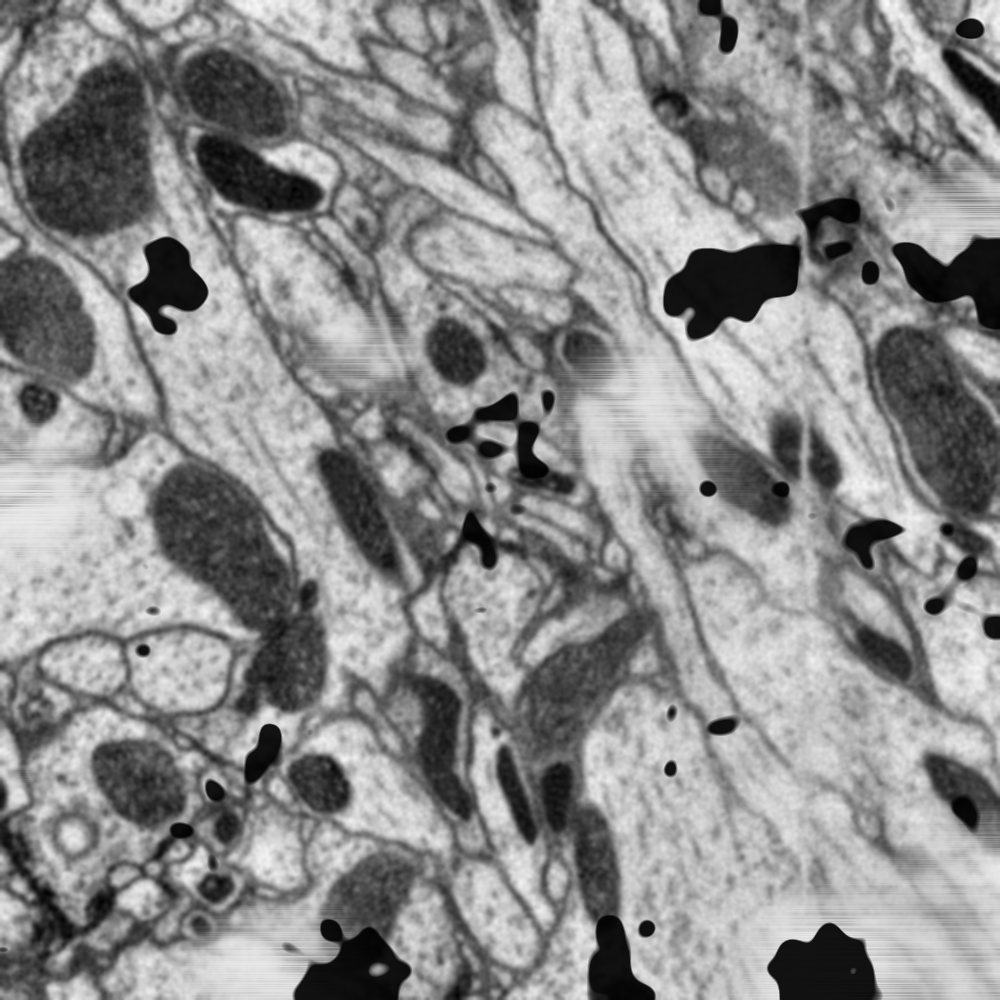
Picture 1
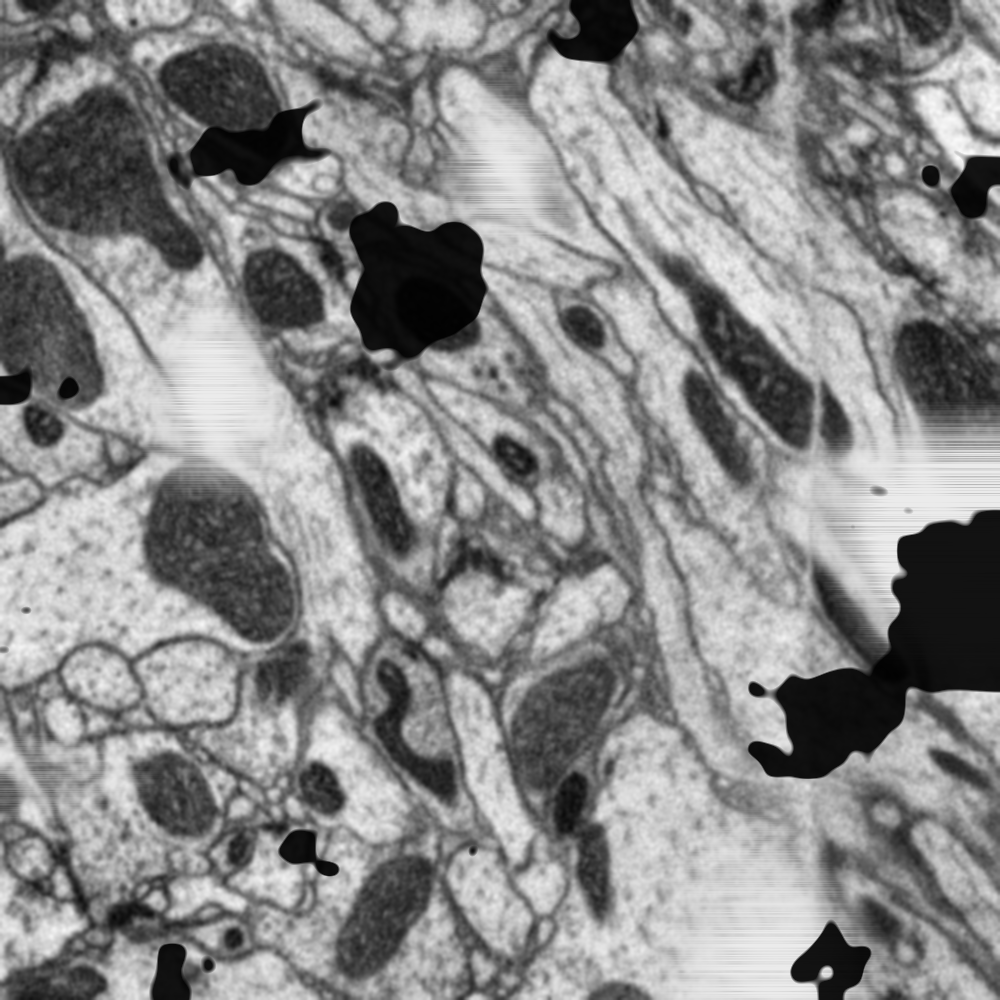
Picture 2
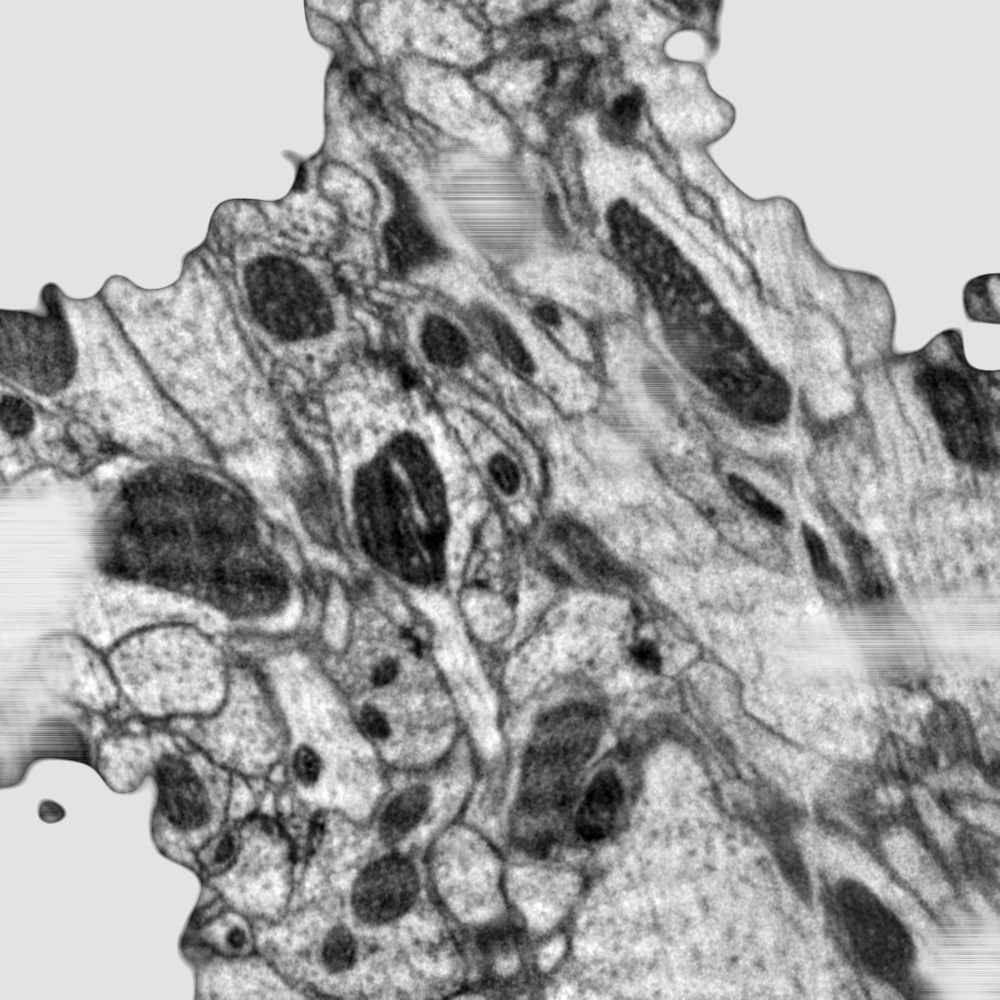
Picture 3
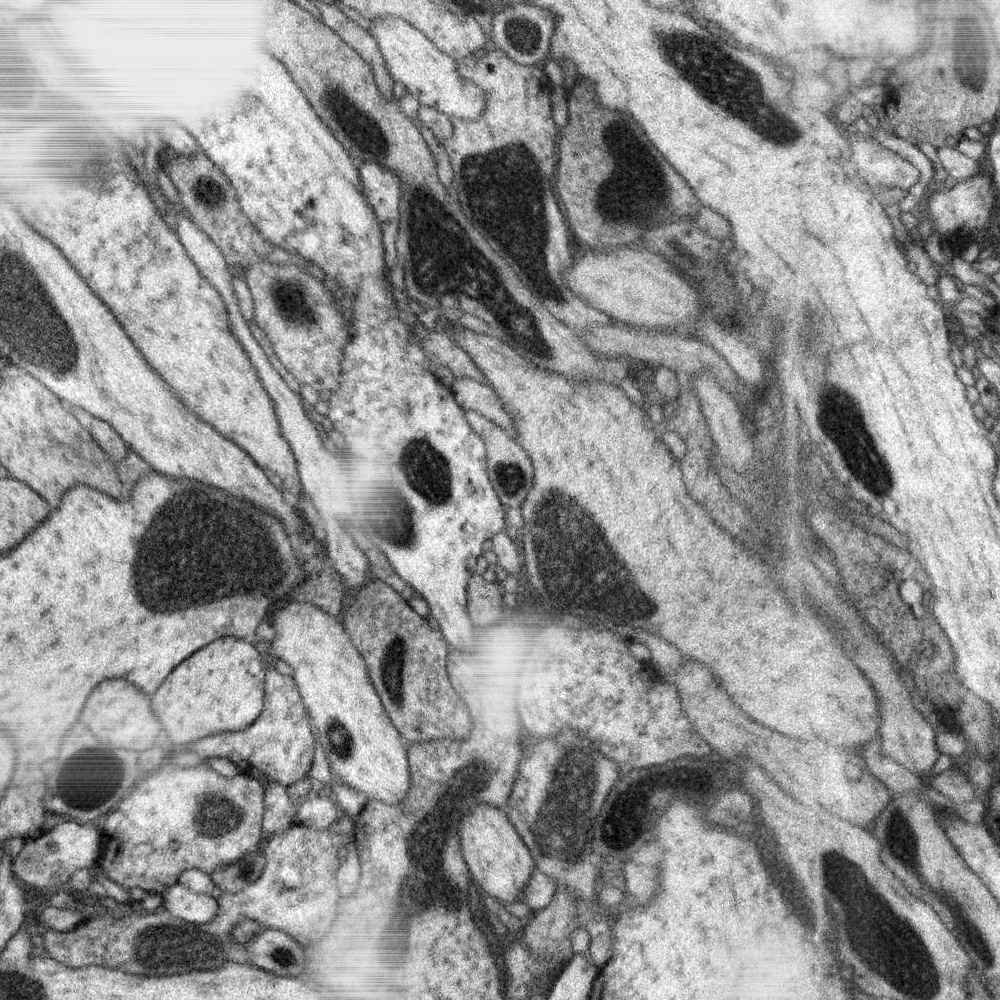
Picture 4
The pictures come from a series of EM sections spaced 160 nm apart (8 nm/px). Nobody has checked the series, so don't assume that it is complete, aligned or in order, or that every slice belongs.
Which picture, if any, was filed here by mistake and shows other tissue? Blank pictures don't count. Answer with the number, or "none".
none

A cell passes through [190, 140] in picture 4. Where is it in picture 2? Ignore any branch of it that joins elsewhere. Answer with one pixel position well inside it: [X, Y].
[264, 197]

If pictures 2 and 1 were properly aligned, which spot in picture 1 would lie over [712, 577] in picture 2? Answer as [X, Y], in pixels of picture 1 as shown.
[708, 566]

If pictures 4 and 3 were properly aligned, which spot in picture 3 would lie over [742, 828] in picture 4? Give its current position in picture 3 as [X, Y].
[737, 825]

